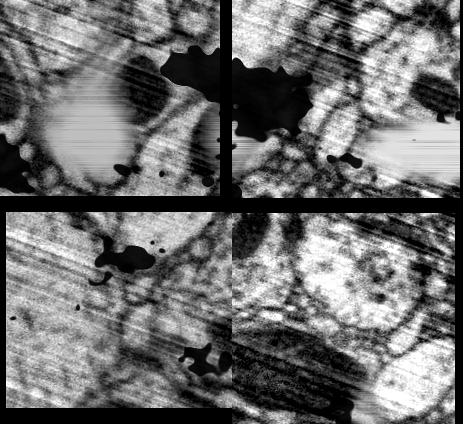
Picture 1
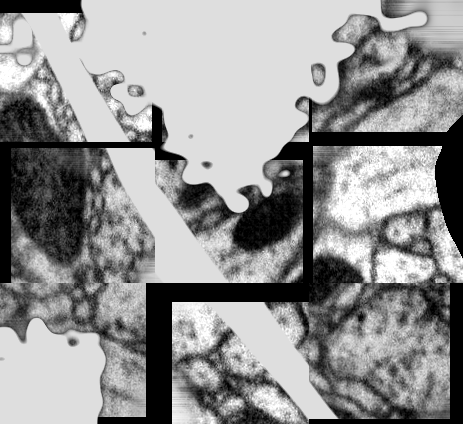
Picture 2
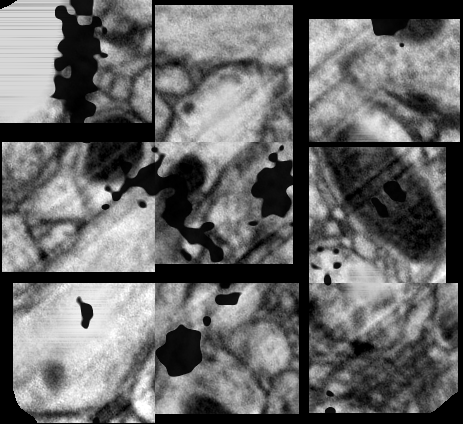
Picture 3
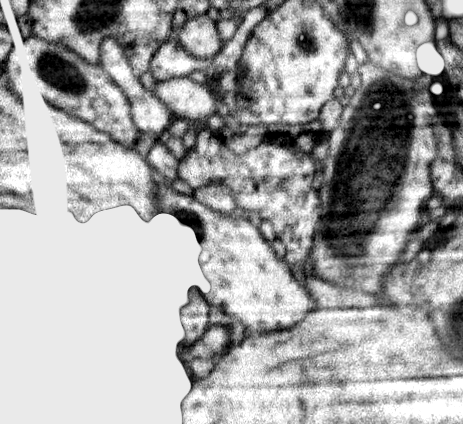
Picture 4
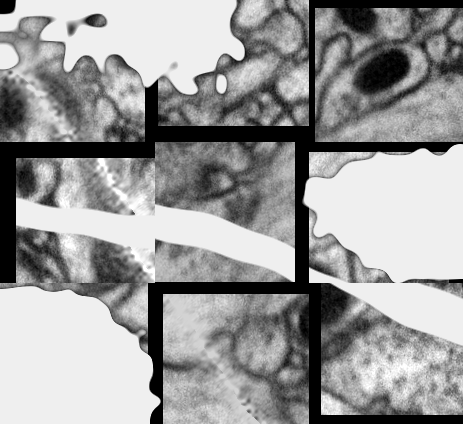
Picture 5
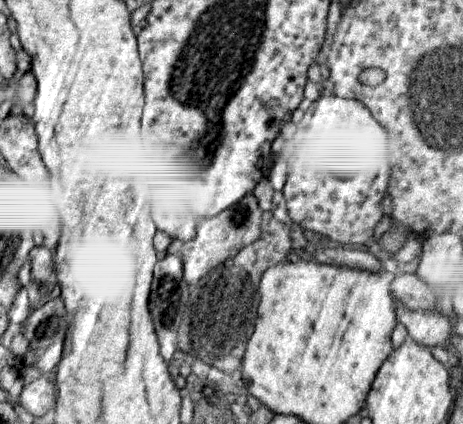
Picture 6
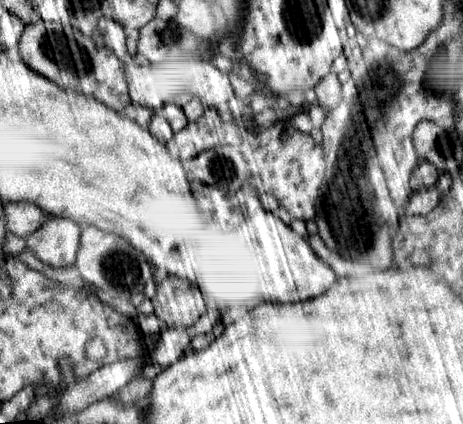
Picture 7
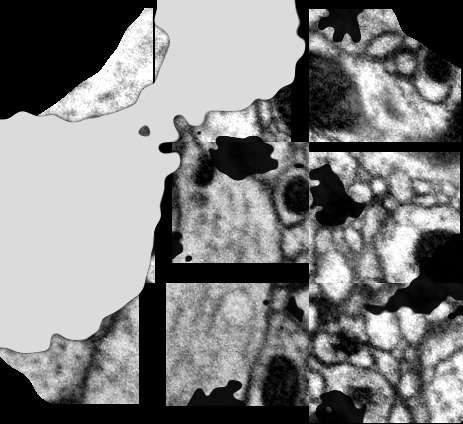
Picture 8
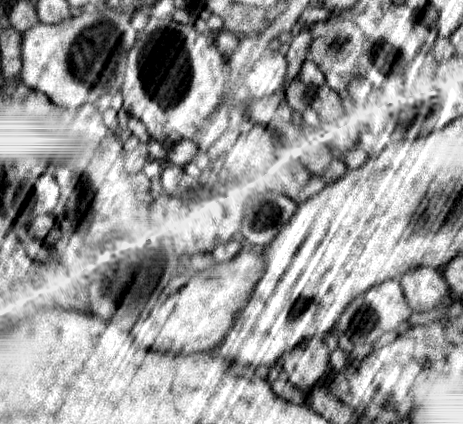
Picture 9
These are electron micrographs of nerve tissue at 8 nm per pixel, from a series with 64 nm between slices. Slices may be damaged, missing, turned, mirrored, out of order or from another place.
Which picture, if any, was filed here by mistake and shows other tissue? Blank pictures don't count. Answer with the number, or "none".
6

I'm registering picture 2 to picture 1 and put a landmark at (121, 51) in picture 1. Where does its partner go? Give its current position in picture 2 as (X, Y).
(351, 290)

